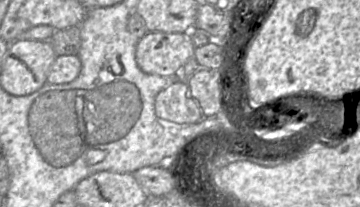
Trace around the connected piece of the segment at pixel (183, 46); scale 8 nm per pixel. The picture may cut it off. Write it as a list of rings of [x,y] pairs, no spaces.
[[[151,31],[137,43],[136,63],[146,74],[178,76],[185,63],[194,57],[194,51],[189,32]]]

